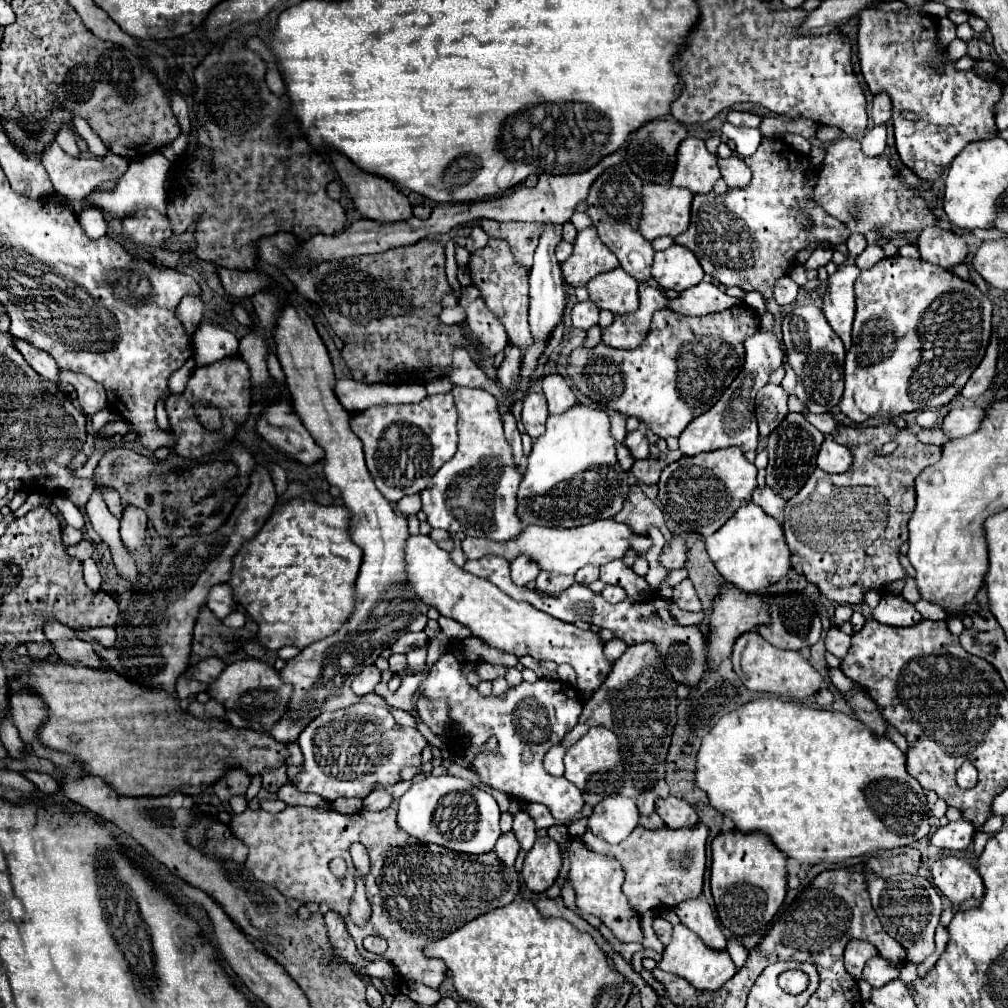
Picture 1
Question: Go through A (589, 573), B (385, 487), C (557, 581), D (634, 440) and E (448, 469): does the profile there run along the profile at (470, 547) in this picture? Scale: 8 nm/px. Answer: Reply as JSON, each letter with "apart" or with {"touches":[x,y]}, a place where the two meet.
{"A":{"touches":[586,565]},"B":"apart","C":{"touches":[557,572]},"D":"apart","E":{"touches":[498,541]}}

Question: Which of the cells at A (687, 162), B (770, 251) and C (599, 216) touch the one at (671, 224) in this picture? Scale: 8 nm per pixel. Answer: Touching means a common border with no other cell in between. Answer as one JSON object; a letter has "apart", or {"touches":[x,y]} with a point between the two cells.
{"A":{"touches":[683,187]},"B":{"touches":[689,219]},"C":{"touches":[639,218]}}

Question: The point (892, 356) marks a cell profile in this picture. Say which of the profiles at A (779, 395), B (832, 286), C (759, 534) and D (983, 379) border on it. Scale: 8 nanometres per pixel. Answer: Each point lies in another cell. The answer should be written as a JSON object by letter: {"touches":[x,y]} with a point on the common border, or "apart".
{"A":"apart","B":{"touches":[854,310]},"C":"apart","D":{"touches":[978,365]}}

